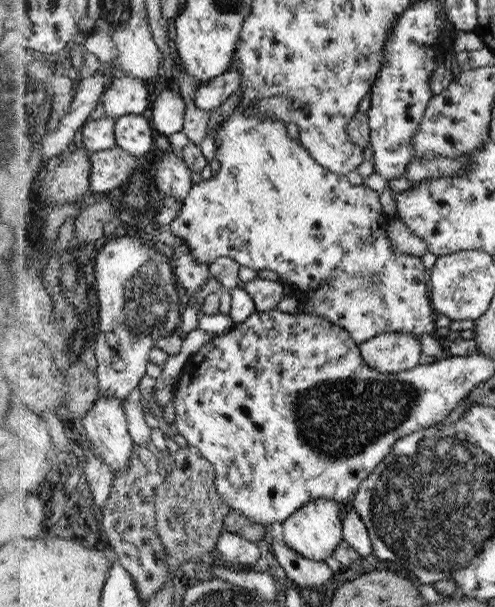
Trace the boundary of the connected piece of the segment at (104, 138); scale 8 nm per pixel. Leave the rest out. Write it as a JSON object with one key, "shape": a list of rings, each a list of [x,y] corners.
{"shape":[[[109,116],[91,119],[83,128],[84,144],[93,153],[119,146],[116,125],[117,119]]]}

